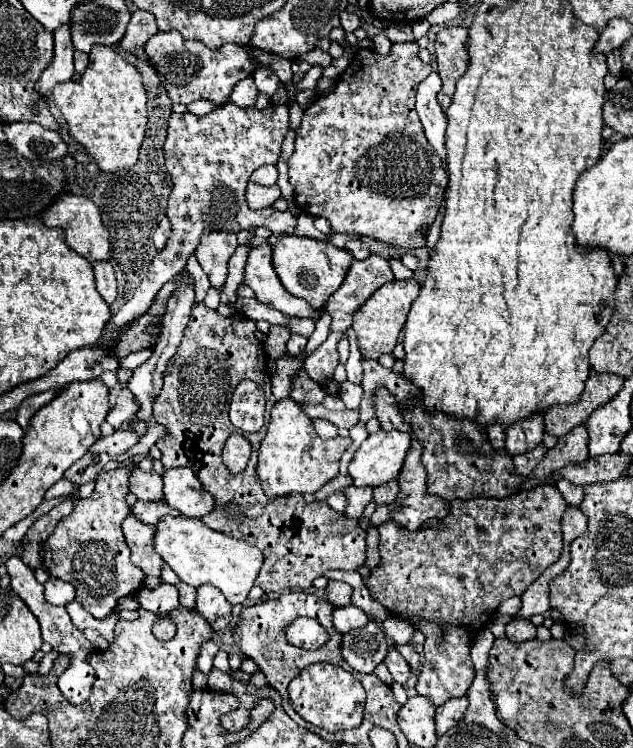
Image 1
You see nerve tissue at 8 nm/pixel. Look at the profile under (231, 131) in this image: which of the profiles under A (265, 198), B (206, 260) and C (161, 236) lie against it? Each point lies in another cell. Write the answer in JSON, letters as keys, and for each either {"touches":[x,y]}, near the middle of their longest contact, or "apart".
{"A":{"touches":[249,205]},"B":{"touches":[211,233]},"C":{"touches":[169,235]}}

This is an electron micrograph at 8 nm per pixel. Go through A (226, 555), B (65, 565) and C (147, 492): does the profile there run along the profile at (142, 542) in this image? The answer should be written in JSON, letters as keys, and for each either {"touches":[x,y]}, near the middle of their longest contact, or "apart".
{"A":{"touches":[154,548]},"B":{"touches":[128,547]},"C":"apart"}

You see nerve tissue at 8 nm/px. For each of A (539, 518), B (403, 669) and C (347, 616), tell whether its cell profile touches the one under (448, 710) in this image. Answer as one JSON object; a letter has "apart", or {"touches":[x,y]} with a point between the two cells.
{"A":{"touches":[450,698]},"B":"apart","C":"apart"}

